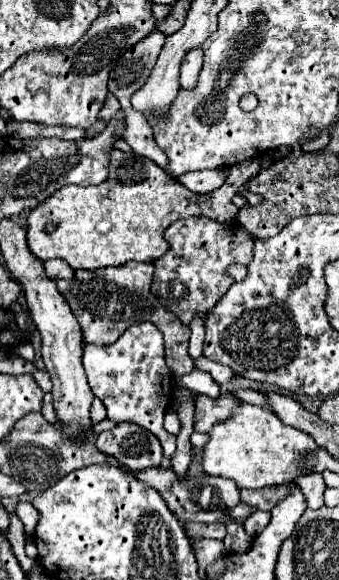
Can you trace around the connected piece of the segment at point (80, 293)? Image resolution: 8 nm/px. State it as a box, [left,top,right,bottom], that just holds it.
[45,259,193,379]

